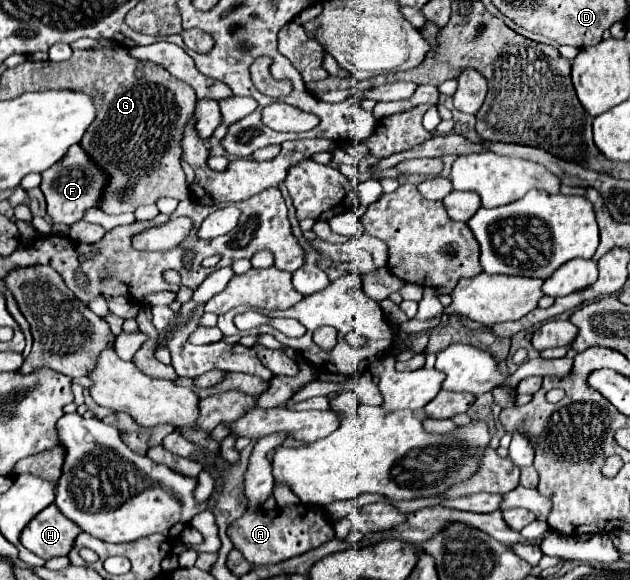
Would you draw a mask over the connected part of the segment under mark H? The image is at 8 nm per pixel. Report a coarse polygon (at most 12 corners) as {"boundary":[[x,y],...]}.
{"boundary":[[54,504],[22,530],[20,544],[50,560],[80,532]]}

